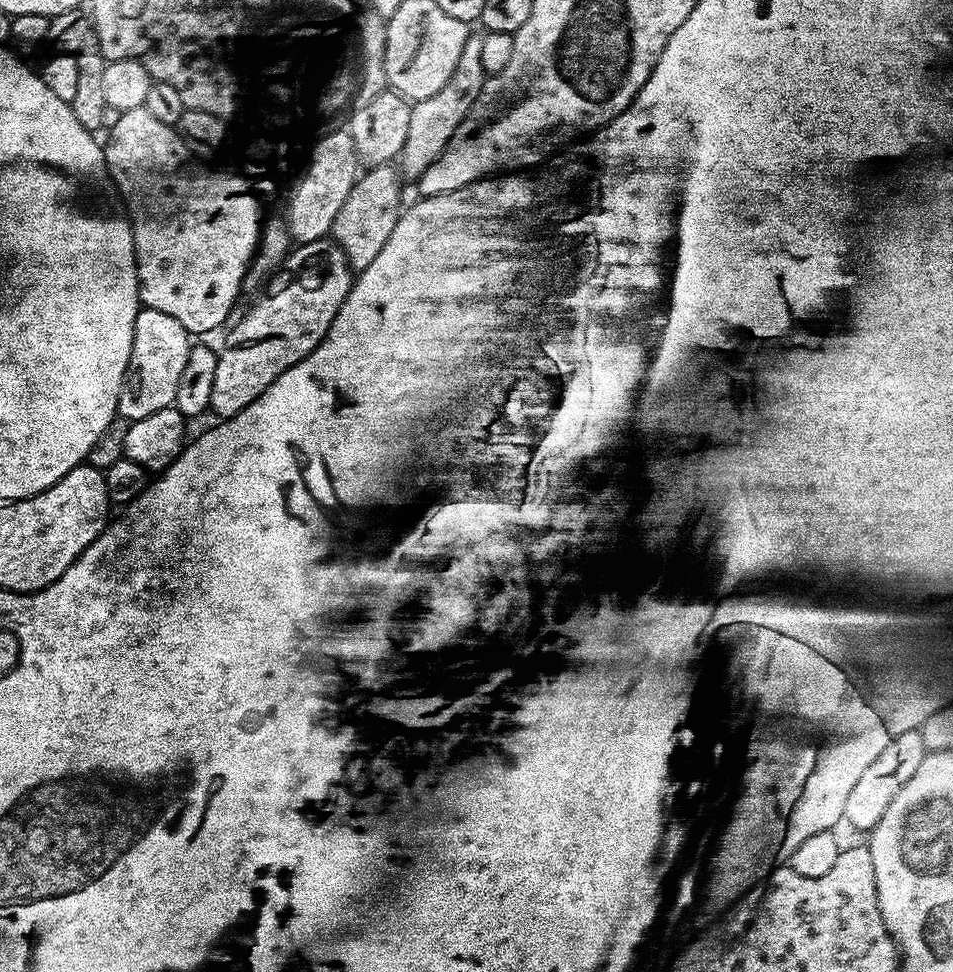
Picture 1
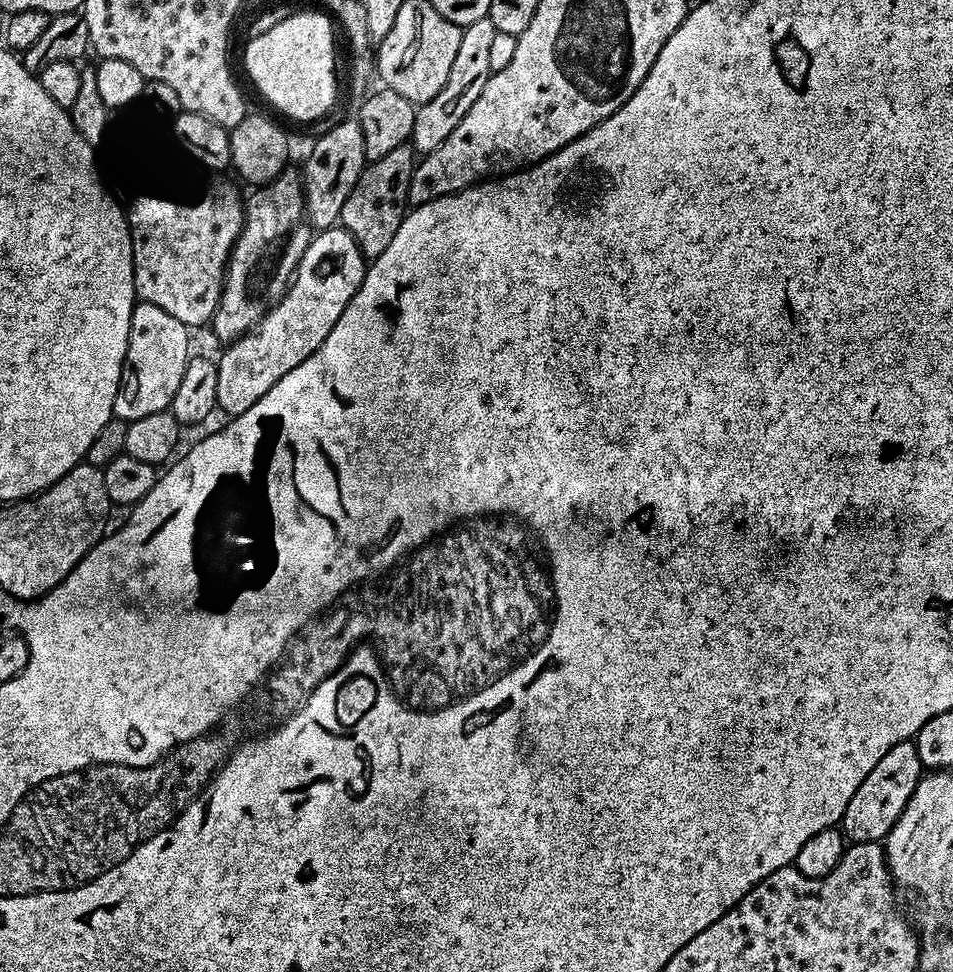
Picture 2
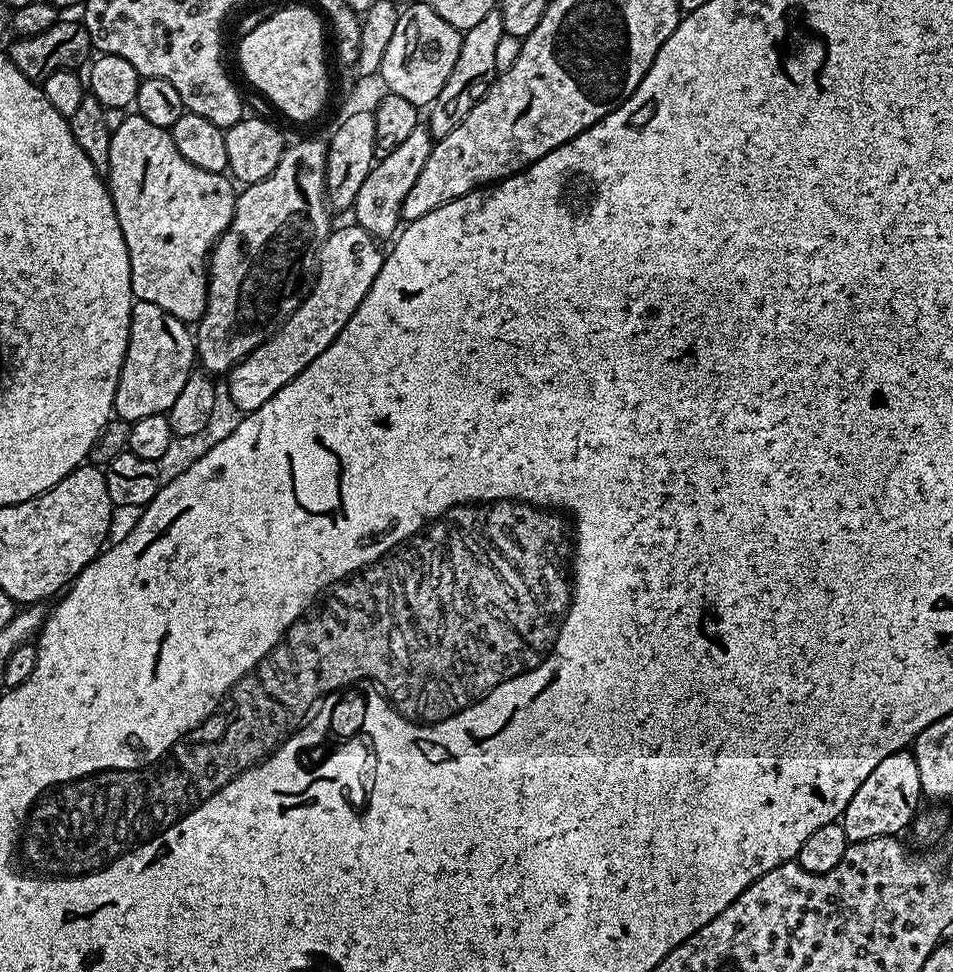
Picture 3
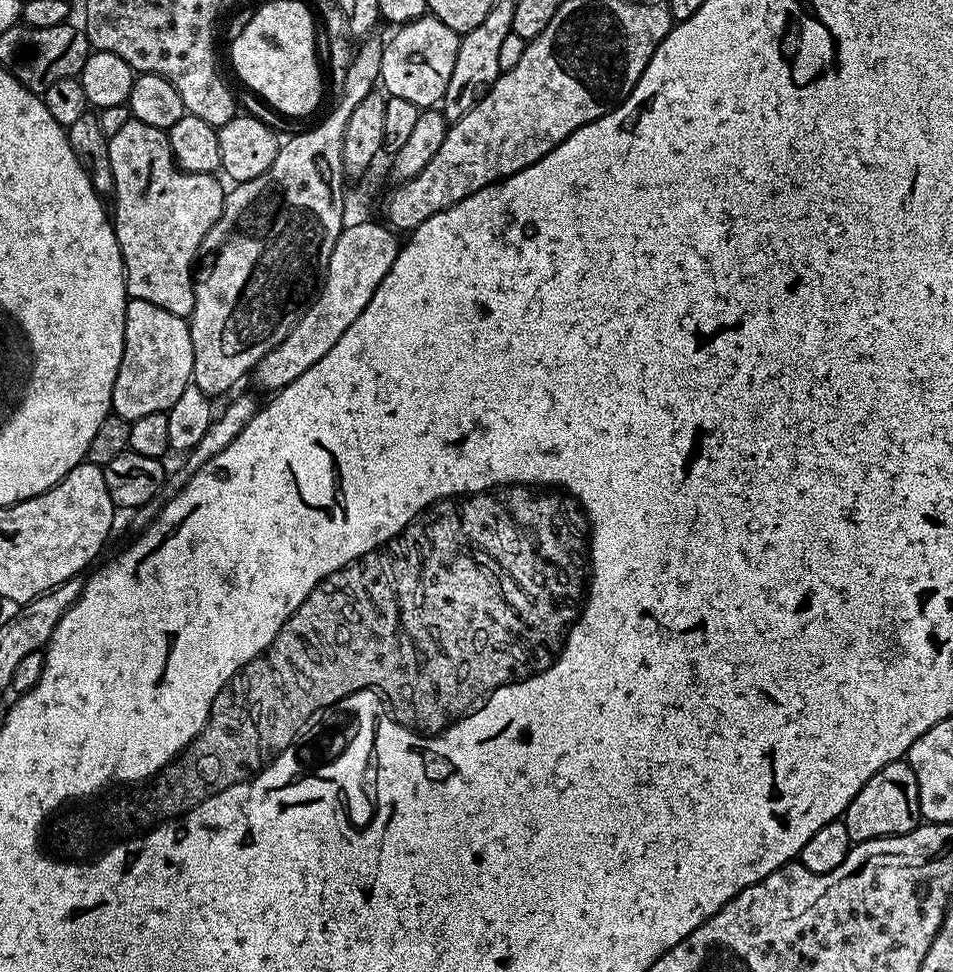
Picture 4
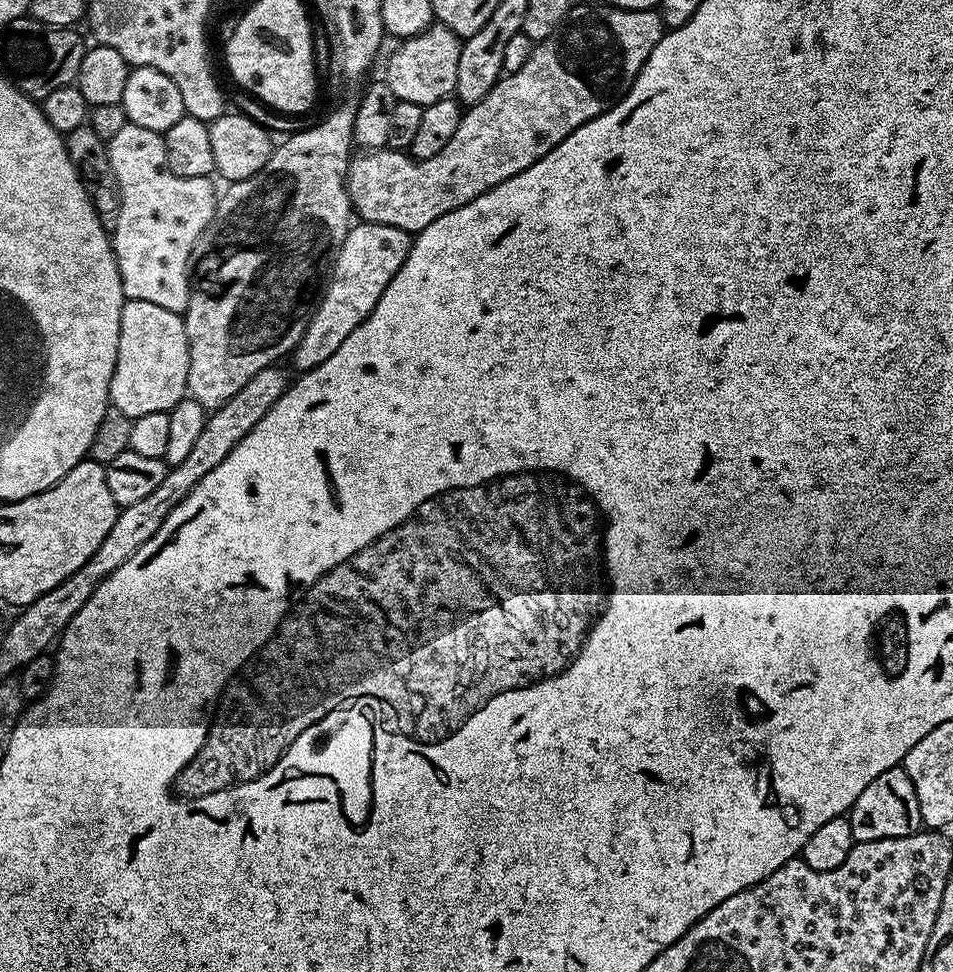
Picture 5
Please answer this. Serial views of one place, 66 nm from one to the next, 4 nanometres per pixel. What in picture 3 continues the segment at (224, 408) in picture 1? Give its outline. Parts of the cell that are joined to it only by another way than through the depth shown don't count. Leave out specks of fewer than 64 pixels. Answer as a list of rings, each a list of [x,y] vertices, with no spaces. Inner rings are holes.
[[[348,222],[345,228],[333,227],[320,248],[318,267],[308,296],[306,292],[292,317],[269,340],[259,344],[245,360],[239,360],[227,373],[228,396],[237,413],[247,414],[270,402],[282,386],[302,374],[302,370],[306,370],[306,366],[310,366],[310,362],[314,362],[314,358],[329,348],[334,338],[338,338],[342,326],[350,322],[354,310],[358,310],[362,298],[366,298],[370,286],[374,286],[378,270],[382,270],[385,253],[382,248],[380,252],[379,247],[381,245],[376,237],[354,222]]]

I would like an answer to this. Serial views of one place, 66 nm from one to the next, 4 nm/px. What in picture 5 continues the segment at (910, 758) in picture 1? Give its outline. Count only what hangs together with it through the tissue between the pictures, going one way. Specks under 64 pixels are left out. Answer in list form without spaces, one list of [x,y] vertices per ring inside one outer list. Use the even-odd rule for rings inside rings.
[[[903,767],[888,768],[882,774],[873,776],[870,783],[865,784],[856,801],[852,803],[850,819],[852,839],[856,842],[902,838],[921,831],[918,794],[914,794],[914,782],[910,782]]]

